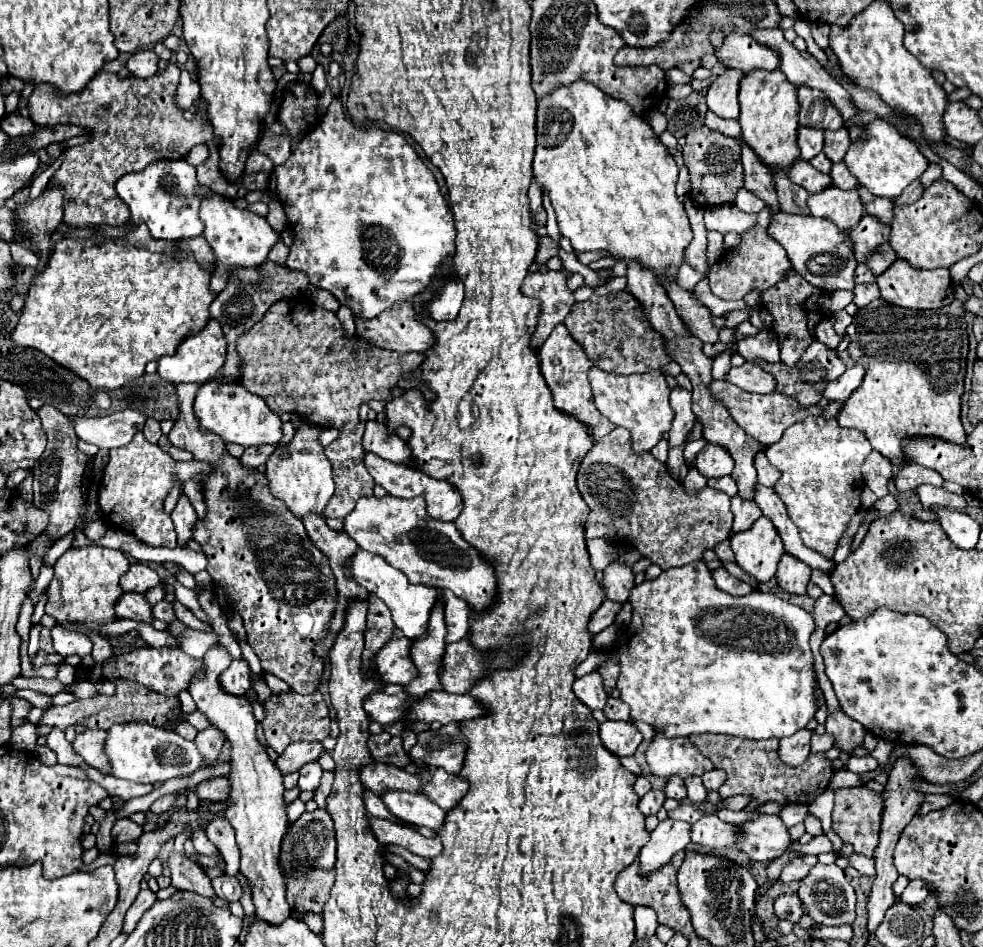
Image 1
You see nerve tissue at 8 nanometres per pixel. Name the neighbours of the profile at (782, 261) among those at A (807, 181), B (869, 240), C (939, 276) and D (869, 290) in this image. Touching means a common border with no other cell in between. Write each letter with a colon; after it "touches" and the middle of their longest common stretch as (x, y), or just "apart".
A: apart
B: apart
C: apart
D: apart

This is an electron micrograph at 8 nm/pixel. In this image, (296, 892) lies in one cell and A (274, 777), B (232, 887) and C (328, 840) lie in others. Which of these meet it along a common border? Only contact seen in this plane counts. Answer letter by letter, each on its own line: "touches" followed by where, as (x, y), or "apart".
A: touches (286, 898)
B: apart
C: touches (310, 874)

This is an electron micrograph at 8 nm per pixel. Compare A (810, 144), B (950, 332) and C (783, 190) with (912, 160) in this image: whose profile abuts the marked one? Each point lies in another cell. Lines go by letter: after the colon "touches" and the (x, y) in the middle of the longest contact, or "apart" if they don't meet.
A: apart
B: apart
C: apart

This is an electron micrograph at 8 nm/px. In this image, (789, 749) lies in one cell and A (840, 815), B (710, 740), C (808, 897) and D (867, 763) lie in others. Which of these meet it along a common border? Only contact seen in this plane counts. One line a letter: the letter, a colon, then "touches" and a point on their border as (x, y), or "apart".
A: apart
B: touches (791, 765)
C: apart
D: apart

